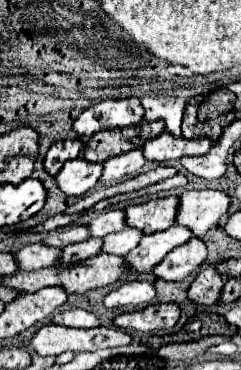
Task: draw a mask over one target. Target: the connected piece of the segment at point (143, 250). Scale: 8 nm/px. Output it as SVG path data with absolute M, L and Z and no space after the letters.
M173 224L165 232L155 232L153 236L143 236L139 246L125 256L125 266L129 274L147 274L155 264L159 264L173 248L185 244L191 238L187 228Z

